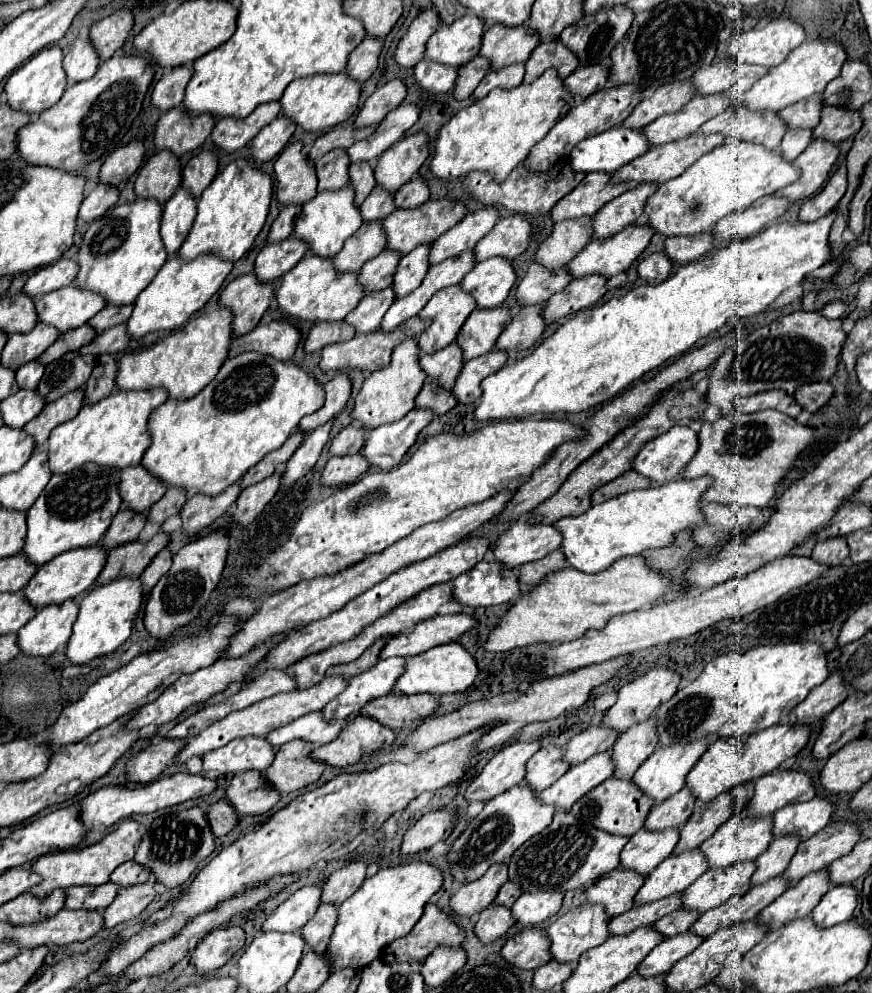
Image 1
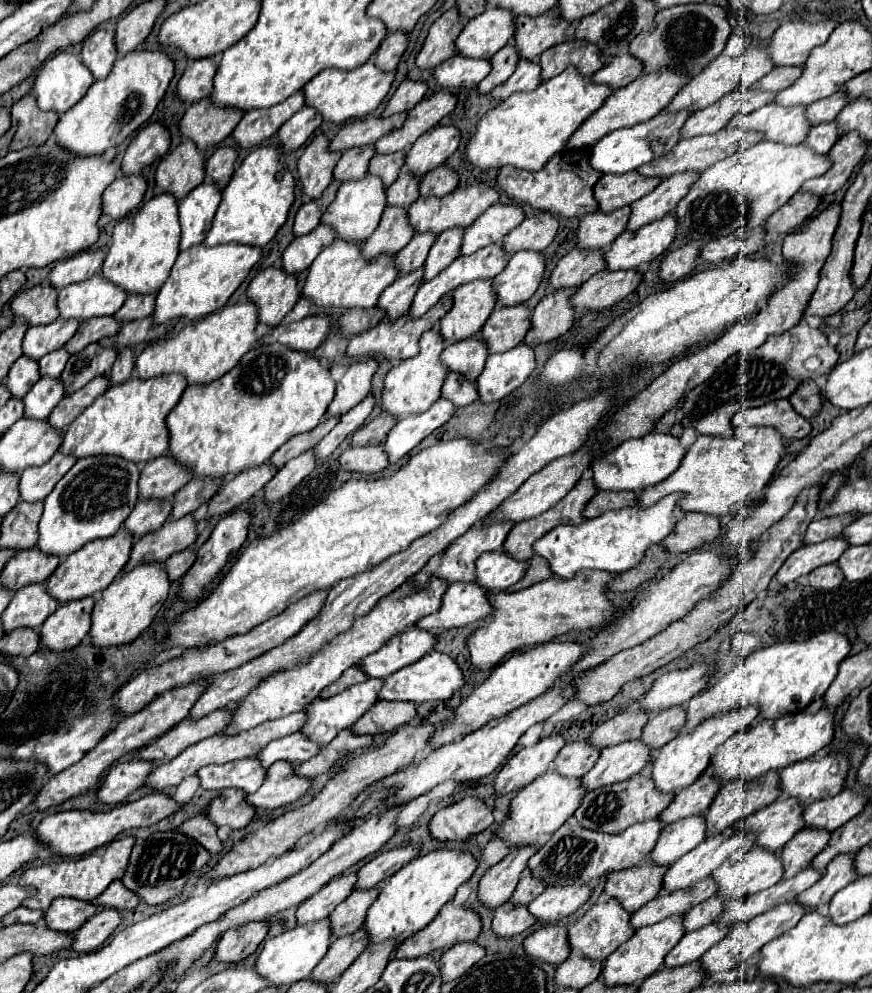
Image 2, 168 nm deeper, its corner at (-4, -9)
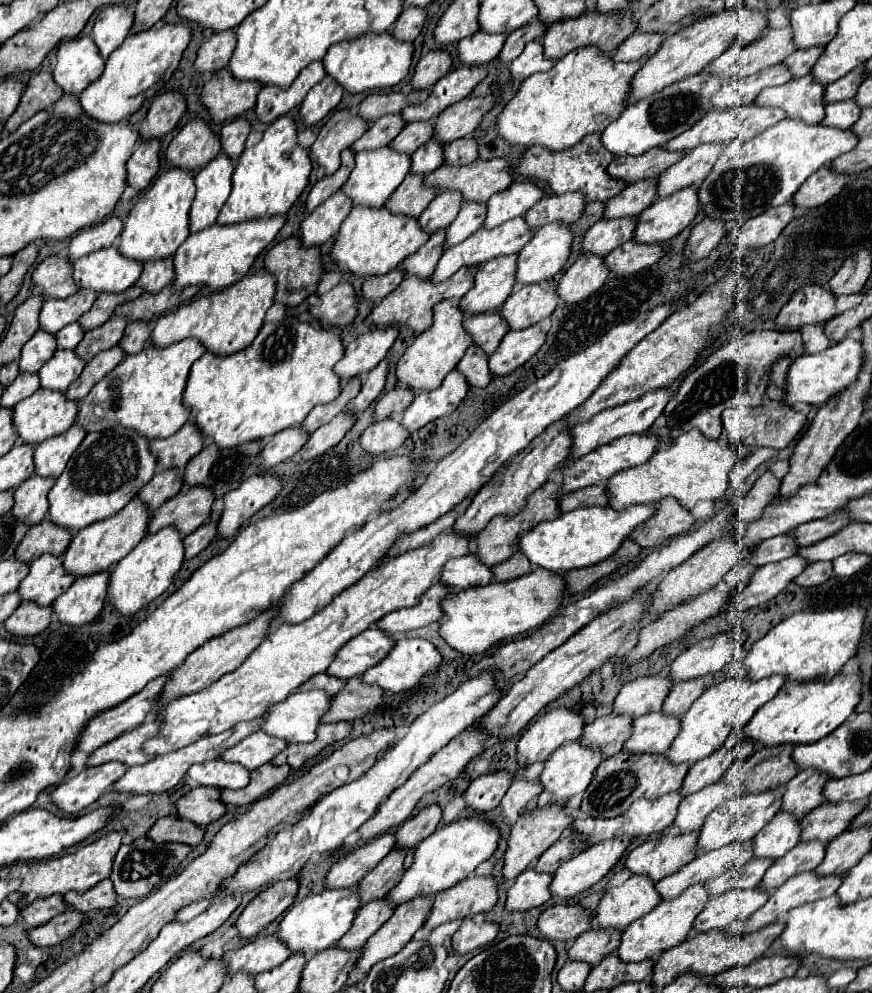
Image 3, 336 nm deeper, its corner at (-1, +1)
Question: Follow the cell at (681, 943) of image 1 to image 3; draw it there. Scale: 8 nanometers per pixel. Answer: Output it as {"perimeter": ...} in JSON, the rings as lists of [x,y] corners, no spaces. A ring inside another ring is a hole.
{"perimeter":[[[733,888],[711,898],[705,910],[695,920],[693,932],[725,930],[731,922],[745,922],[755,910],[759,910],[769,898],[765,888]]]}

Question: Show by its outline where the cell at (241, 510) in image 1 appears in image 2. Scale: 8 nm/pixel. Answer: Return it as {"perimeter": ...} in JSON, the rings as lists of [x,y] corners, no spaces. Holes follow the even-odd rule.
{"perimeter":[[[304,452],[296,458],[292,458],[282,470],[278,470],[278,474],[264,486],[264,502],[266,504],[274,504],[278,500],[282,500],[284,496],[288,496],[296,484],[300,484],[300,480],[304,476],[308,476],[308,472],[312,472],[312,466],[316,466],[316,460],[312,456],[312,452]]]}

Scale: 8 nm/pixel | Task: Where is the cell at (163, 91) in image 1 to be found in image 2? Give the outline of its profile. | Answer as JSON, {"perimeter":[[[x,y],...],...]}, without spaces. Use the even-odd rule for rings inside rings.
{"perimeter":[[[212,58],[192,62],[178,80],[176,96],[186,104],[206,98],[212,90],[212,72],[216,72],[216,62]]]}

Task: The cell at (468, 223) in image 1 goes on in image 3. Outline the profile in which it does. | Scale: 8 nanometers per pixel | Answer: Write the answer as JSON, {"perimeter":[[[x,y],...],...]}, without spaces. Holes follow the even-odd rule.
{"perimeter":[[[513,182],[507,190],[497,192],[487,202],[487,220],[485,228],[495,228],[515,216],[523,216],[537,200],[541,200],[545,194],[543,188],[539,188],[533,182]]]}

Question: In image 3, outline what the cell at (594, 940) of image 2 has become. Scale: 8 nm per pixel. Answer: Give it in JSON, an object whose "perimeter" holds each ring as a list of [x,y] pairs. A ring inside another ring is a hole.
{"perimeter":[[[633,874],[621,886],[613,886],[605,892],[593,922],[599,928],[625,930],[633,920],[651,912],[659,902],[661,896],[655,890],[655,880]]]}

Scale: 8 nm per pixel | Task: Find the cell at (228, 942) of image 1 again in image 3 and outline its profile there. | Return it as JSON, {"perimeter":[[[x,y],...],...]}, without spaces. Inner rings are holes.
{"perimeter":[[[289,878],[275,882],[267,890],[259,892],[243,910],[235,924],[239,928],[239,936],[241,938],[257,936],[265,926],[269,926],[279,914],[283,914],[295,902],[297,890],[299,890],[297,878]]]}

